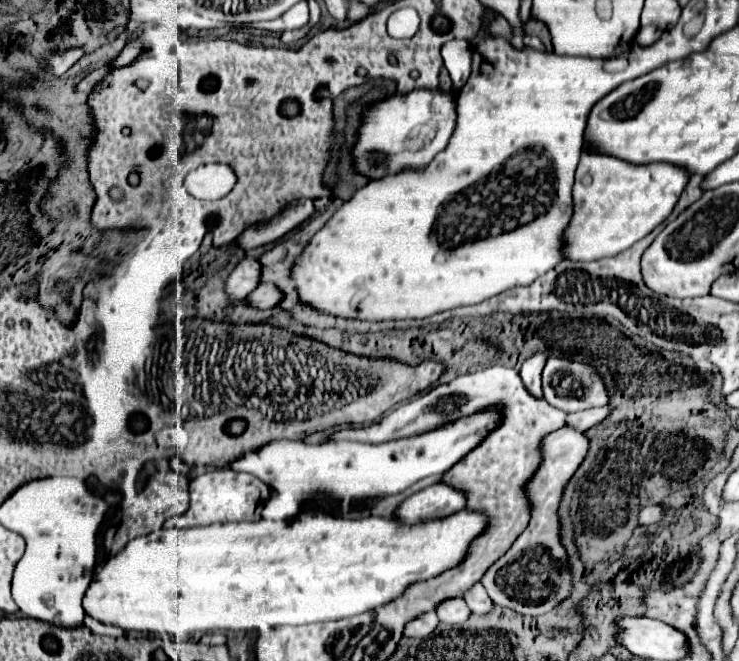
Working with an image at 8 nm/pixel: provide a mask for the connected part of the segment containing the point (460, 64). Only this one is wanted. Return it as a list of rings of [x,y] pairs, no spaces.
[[[453,39],[443,45],[441,55],[445,61],[445,67],[453,79],[453,89],[461,91],[465,81],[471,73],[471,45],[463,39]]]

